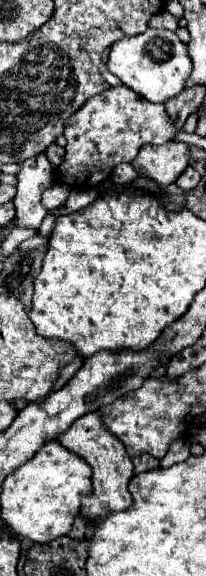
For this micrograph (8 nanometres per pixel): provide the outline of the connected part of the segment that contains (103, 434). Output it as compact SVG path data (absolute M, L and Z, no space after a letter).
M90 412L78 418L64 434L58 436L58 442L92 466L92 496L84 498L80 508L82 518L90 526L98 520L104 520L112 512L122 512L132 506L132 494L128 494L128 482L134 476L132 460L126 454L124 444L102 424L98 412Z

